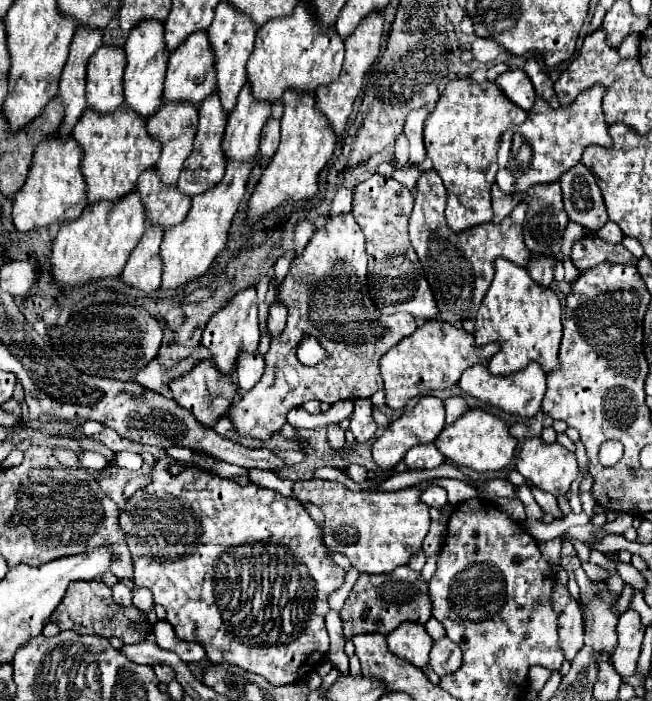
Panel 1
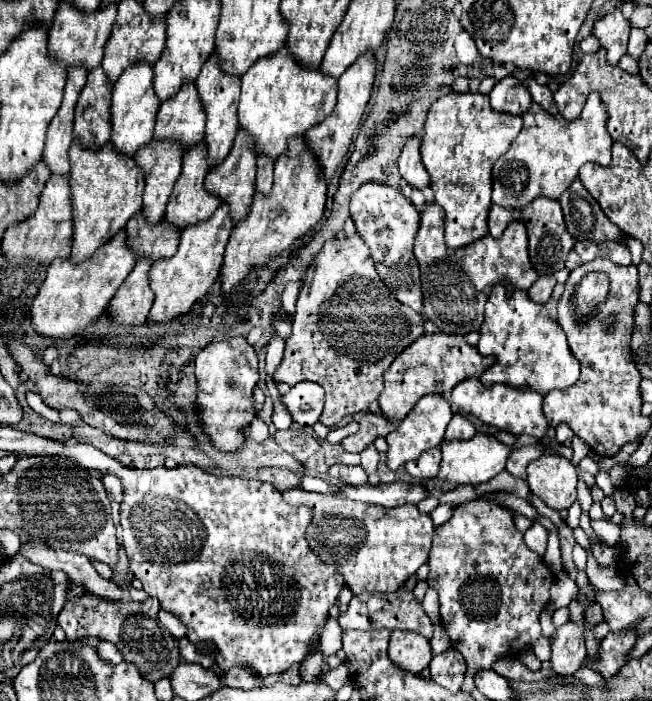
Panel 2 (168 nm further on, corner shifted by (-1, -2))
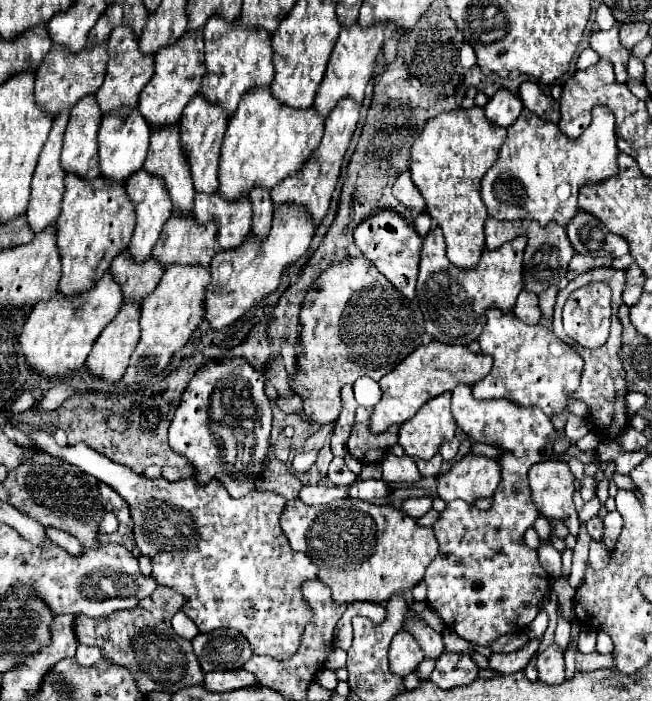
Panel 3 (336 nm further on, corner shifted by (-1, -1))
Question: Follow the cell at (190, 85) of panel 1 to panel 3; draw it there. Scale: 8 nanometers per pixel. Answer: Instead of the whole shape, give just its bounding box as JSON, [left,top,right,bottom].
[143,125,195,215]

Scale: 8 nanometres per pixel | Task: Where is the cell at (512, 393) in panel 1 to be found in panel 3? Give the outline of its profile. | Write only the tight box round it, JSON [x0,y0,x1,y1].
[423,387,557,647]

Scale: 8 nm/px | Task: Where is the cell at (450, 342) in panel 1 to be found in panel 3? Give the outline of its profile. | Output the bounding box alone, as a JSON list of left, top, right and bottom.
[369,341,493,435]

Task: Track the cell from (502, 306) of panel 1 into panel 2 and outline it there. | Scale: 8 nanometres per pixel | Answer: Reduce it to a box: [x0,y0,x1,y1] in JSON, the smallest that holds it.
[477,282,579,394]

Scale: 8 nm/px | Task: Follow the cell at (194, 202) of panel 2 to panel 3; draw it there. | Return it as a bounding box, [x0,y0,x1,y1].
[153,215,219,267]

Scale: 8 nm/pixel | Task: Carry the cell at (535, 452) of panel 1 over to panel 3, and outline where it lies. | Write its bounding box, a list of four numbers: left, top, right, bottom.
[529,459,579,535]

